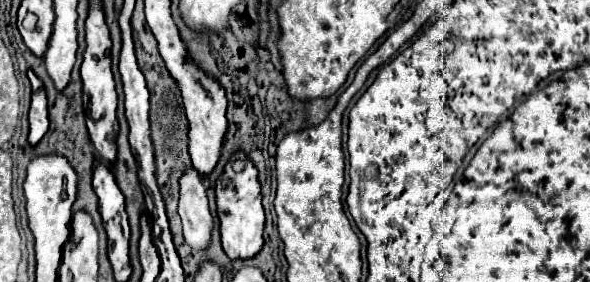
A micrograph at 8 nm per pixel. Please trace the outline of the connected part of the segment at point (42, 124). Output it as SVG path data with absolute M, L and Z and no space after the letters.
M27 71L27 77L33 87L33 101L29 111L29 143L37 145L49 129L49 103L47 93L43 89L43 81L33 71Z

